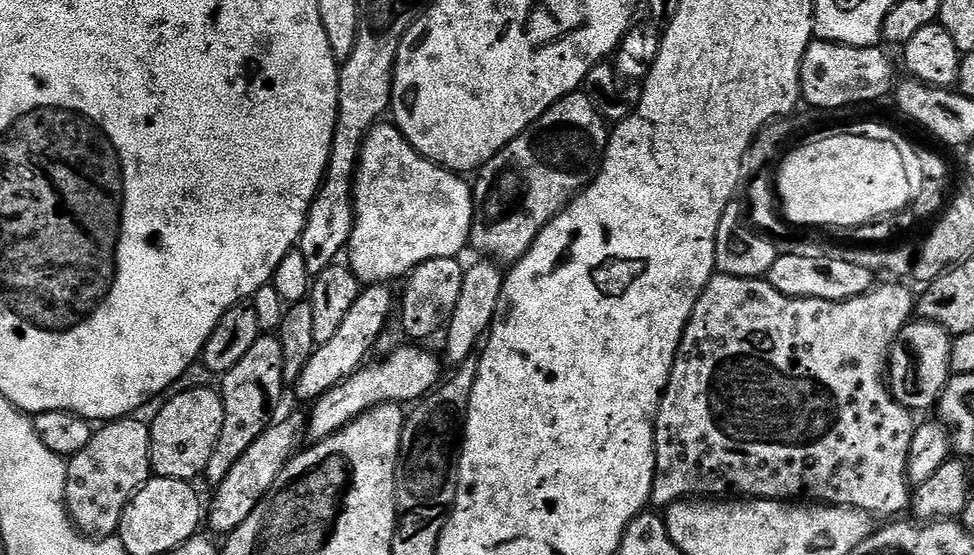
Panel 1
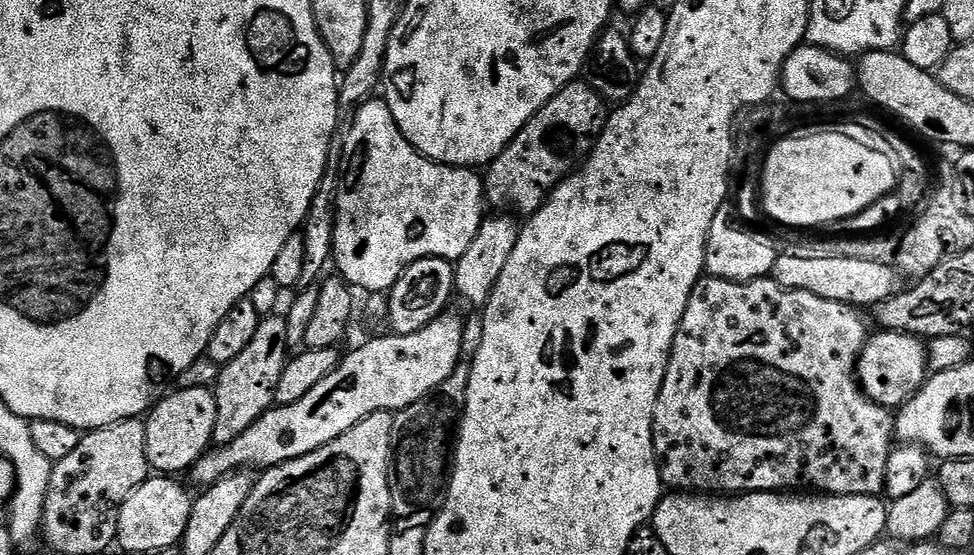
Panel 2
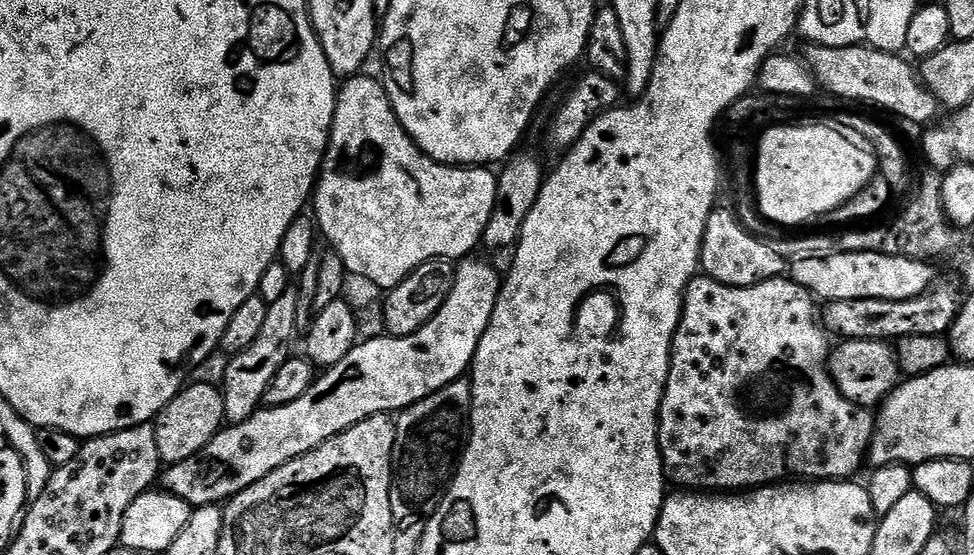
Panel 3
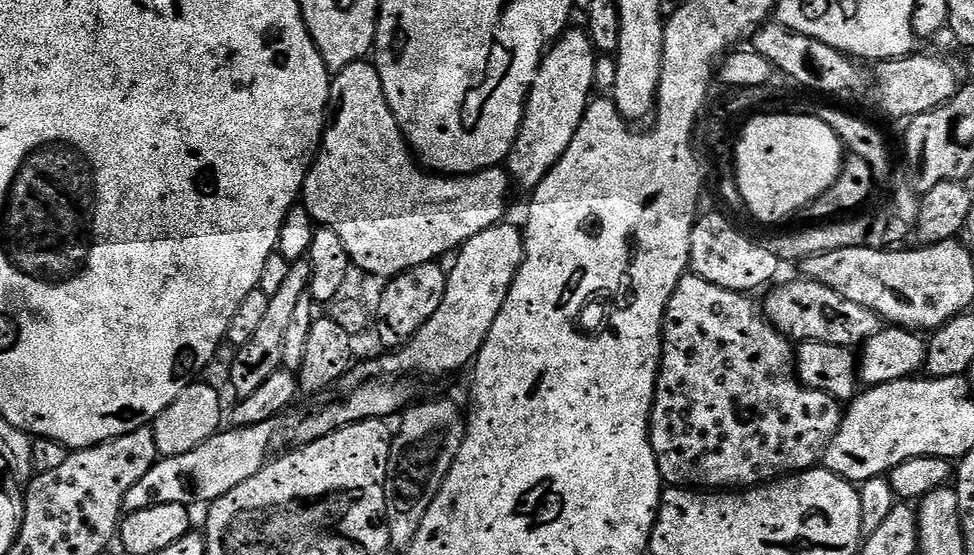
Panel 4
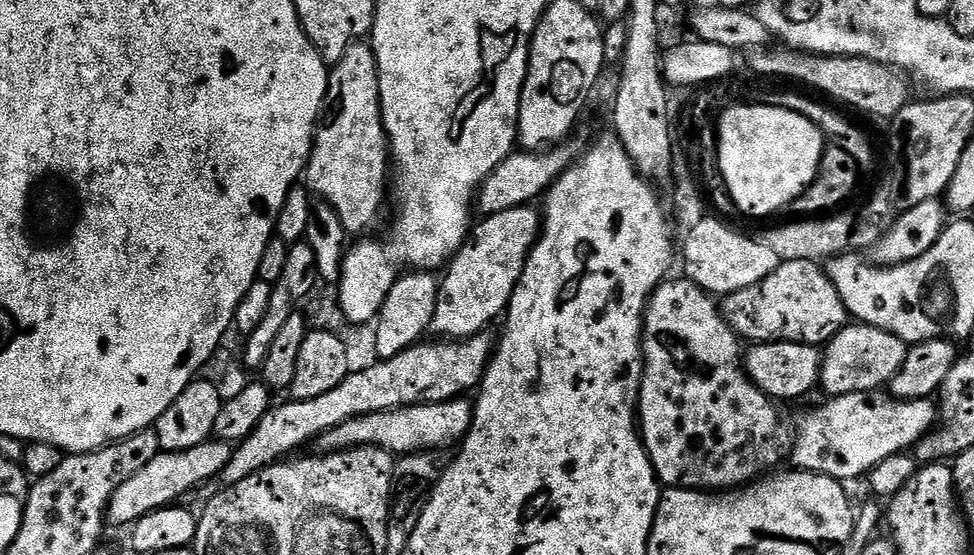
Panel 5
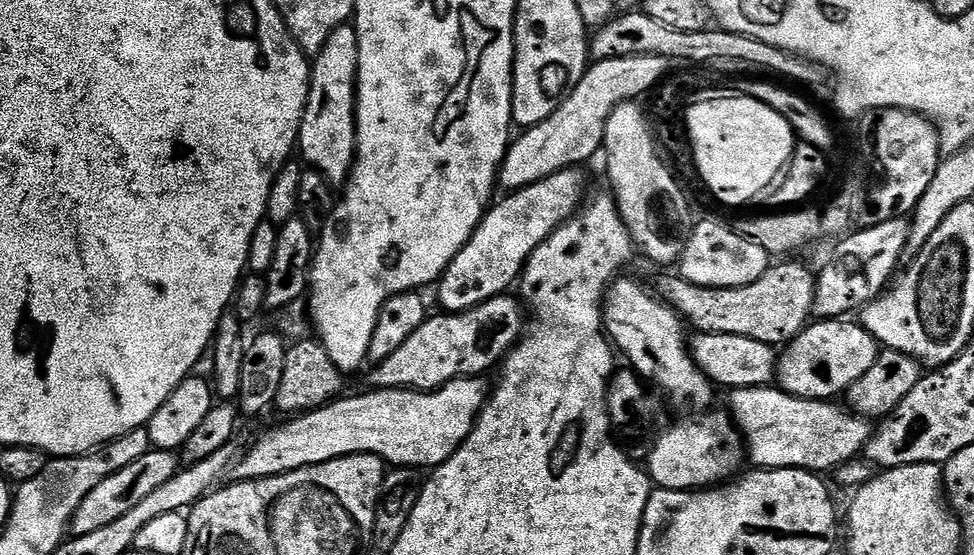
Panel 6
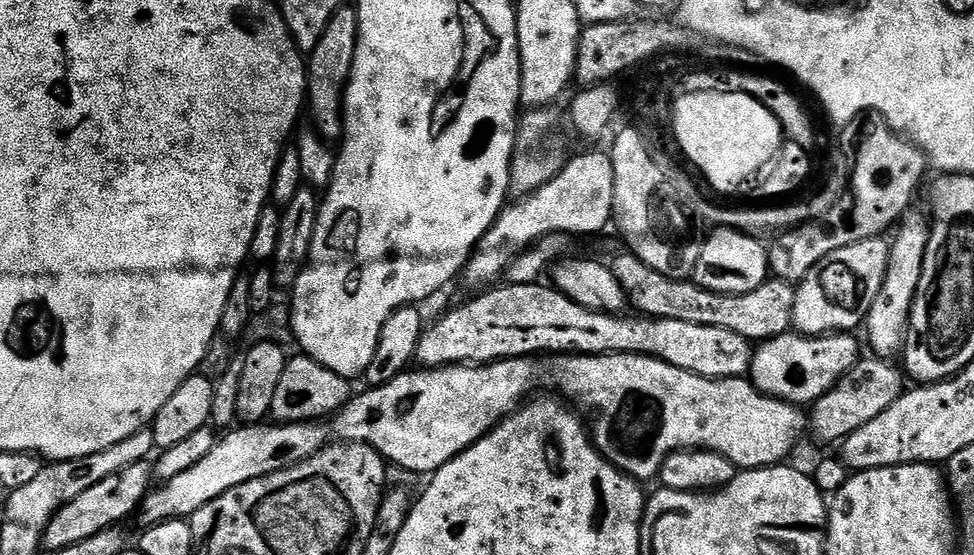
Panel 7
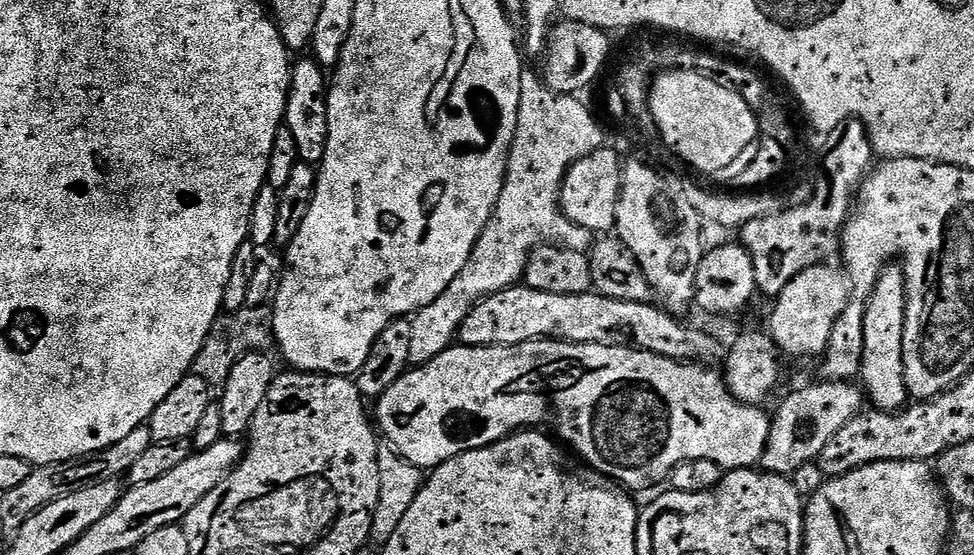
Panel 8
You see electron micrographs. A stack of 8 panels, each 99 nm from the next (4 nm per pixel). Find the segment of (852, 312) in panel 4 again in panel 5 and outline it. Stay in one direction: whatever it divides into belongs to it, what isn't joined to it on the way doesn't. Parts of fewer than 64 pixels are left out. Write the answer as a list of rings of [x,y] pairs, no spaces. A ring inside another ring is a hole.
[[[814,260],[783,261],[760,284],[729,292],[719,306],[726,323],[744,342],[769,344],[781,340],[824,346],[850,323],[838,285]]]

